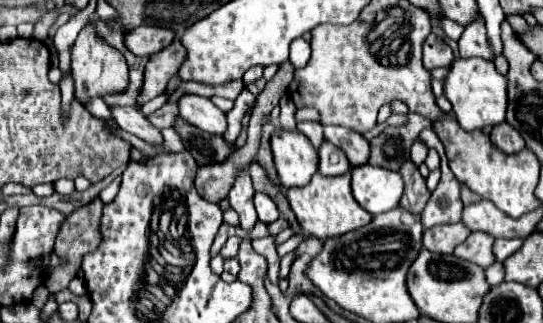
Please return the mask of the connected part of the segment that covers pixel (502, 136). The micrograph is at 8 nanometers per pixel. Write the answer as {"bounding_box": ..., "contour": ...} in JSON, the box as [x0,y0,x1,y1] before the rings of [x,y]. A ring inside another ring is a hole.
{"bounding_box":[491,122,525,154],"contour":[[[507,122],[493,126],[491,142],[505,154],[515,154],[515,152],[521,152],[525,148],[521,134],[513,126],[509,126]]]}

